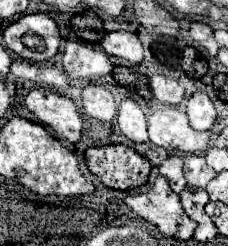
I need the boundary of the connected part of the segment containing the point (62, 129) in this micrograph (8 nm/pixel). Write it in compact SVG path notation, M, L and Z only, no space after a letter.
M32 89L26 95L26 107L30 113L46 125L56 137L76 145L82 137L82 119L72 99L58 95L50 89Z

